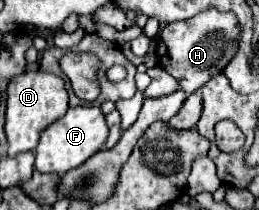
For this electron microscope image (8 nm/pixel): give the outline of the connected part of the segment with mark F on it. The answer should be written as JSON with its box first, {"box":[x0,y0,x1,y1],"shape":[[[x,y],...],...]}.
{"box":[35,106,107,174],"shape":[[[77,106],[69,108],[63,118],[49,124],[39,138],[39,144],[35,148],[35,168],[39,172],[55,172],[65,174],[71,168],[77,168],[83,164],[89,156],[99,152],[107,140],[107,124],[105,114],[97,106]]]}

